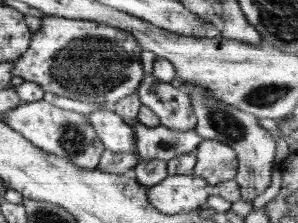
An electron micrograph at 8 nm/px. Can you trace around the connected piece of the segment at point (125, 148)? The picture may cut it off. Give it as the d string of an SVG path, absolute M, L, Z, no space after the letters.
M101 109L88 115L99 139L106 149L114 152L133 152L133 128L114 110Z

